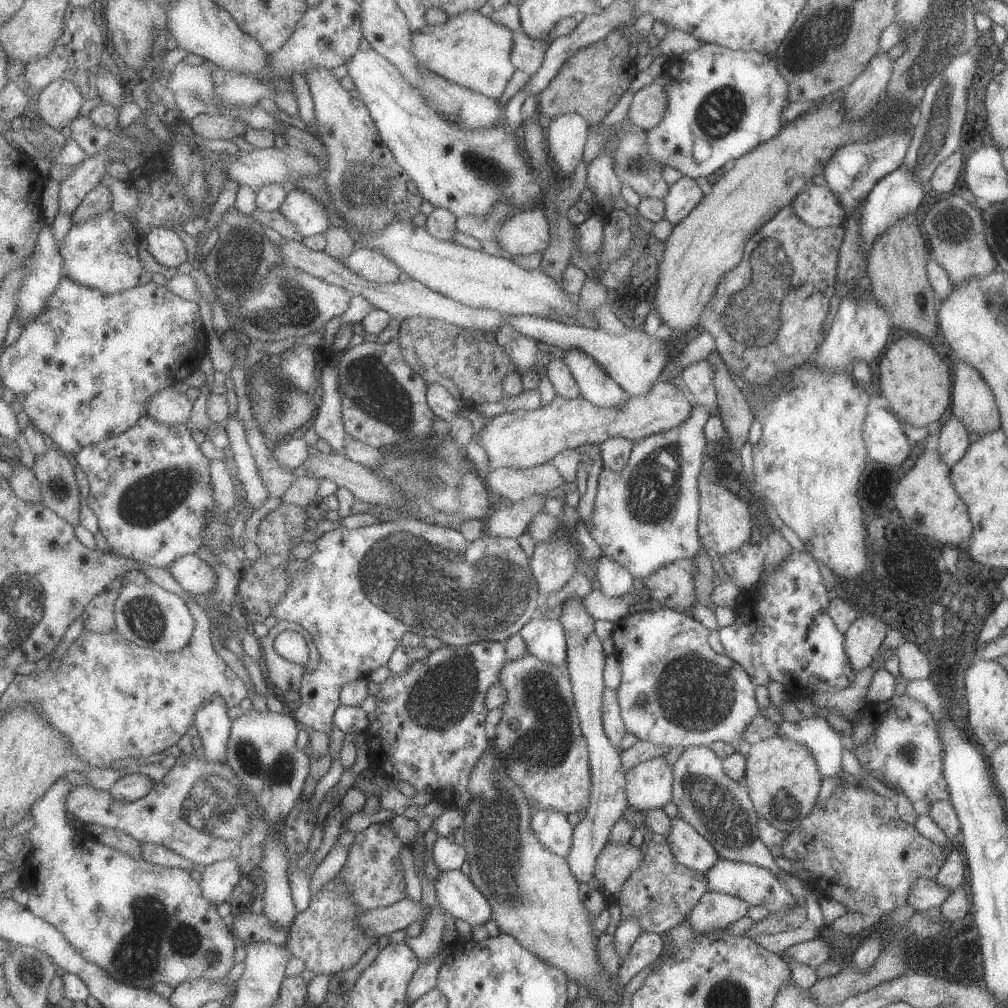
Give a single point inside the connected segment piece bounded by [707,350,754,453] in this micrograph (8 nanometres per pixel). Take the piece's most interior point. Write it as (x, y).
(734, 411)

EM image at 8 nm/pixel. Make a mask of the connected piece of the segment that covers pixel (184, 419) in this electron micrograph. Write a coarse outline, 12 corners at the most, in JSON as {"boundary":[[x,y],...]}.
{"boundary":[[172,387],[155,394],[149,416],[190,425],[193,402]]}

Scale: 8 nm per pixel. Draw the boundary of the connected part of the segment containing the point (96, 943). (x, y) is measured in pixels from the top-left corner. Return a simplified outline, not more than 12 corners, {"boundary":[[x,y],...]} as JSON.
{"boundary":[[32,806],[27,906],[138,987],[218,981],[239,945],[191,871]]}

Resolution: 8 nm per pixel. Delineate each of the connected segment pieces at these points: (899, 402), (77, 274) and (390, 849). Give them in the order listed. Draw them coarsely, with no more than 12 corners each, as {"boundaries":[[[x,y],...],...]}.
{"boundaries":[[[899,334],[876,393],[899,421],[934,427],[951,374],[927,340]],[[113,208],[73,224],[65,277],[105,294],[138,287],[131,218]],[[387,823],[357,834],[340,879],[363,911],[407,898],[404,844]]]}

